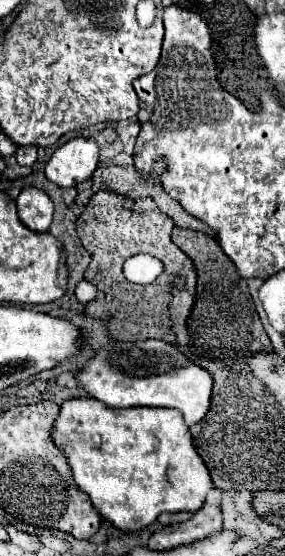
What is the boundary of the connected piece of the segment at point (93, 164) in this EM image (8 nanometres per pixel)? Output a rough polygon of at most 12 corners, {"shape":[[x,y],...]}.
{"shape":[[73,137],[45,165],[59,187],[75,187],[99,167],[91,137]]}

